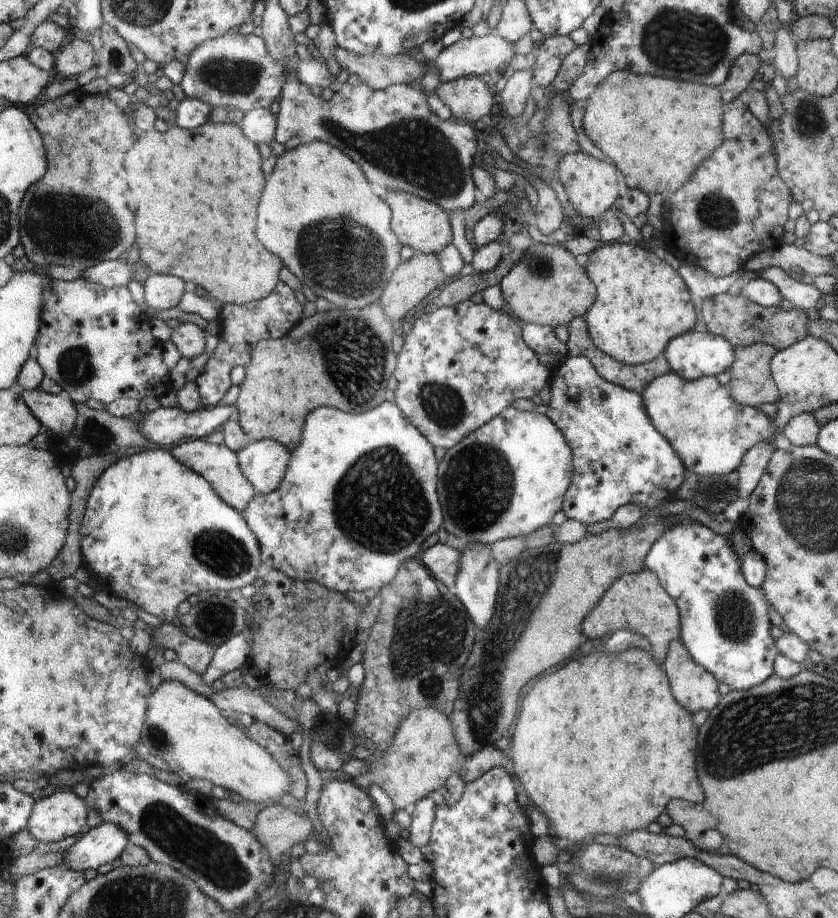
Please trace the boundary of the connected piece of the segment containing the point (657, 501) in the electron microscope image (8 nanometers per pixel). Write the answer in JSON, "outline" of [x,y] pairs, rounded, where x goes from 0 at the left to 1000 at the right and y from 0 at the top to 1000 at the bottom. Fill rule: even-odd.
{"outline":[[[679,388],[675,390],[675,394],[667,401],[663,410],[659,412],[659,418],[655,420],[659,434],[655,440],[656,448],[653,453],[659,459],[659,462],[662,462],[663,466],[667,466],[668,471],[672,471],[673,477],[675,481],[678,481],[680,490],[683,490],[683,522],[680,531],[675,536],[675,540],[673,540],[672,552],[673,560],[678,565],[687,566],[687,569],[695,569],[697,572],[711,571],[711,569],[729,565],[729,563],[734,561],[741,552],[749,549],[759,549],[759,551],[771,560],[792,547],[805,544],[808,535],[815,527],[819,508],[815,505],[815,502],[811,501],[810,495],[802,489],[796,477],[782,466],[780,460],[778,460],[777,455],[772,453],[771,438],[768,438],[763,428],[749,426],[748,424],[741,423],[739,419],[733,419],[728,415],[720,414],[705,394],[697,388]]]}

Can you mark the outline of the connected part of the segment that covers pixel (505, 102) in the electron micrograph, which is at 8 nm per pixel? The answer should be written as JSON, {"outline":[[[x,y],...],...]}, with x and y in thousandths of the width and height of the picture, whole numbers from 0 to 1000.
{"outline":[[[635,74],[615,77],[605,87],[601,97],[595,102],[599,114],[610,125],[618,125],[625,122],[625,113],[634,105],[632,96],[637,92]]]}

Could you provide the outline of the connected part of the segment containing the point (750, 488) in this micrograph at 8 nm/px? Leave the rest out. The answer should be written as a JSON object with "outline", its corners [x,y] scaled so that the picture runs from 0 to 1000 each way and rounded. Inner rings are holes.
{"outline":[[[906,483],[888,497],[885,508],[878,512],[883,516],[885,544],[893,542],[905,531],[925,490],[924,483]]]}

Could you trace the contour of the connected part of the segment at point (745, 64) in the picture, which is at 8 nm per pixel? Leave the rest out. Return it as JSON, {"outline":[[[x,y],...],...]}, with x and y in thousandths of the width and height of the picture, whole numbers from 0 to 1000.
{"outline":[[[888,58],[877,66],[869,86],[859,94],[863,97],[864,113],[881,108],[897,93],[900,83],[908,71],[906,61],[894,58]]]}

